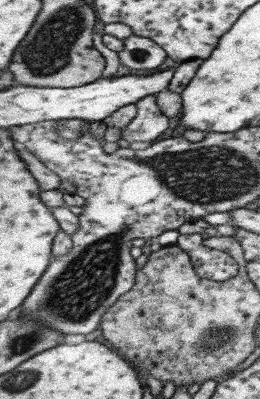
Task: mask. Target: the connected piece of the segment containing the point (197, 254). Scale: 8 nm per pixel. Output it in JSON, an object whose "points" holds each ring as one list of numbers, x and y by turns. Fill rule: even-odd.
{"points":[[202,233,180,235,177,244,191,255,194,269,203,278,223,282,237,276,240,264,234,252,207,246,206,239,207,237]]}

